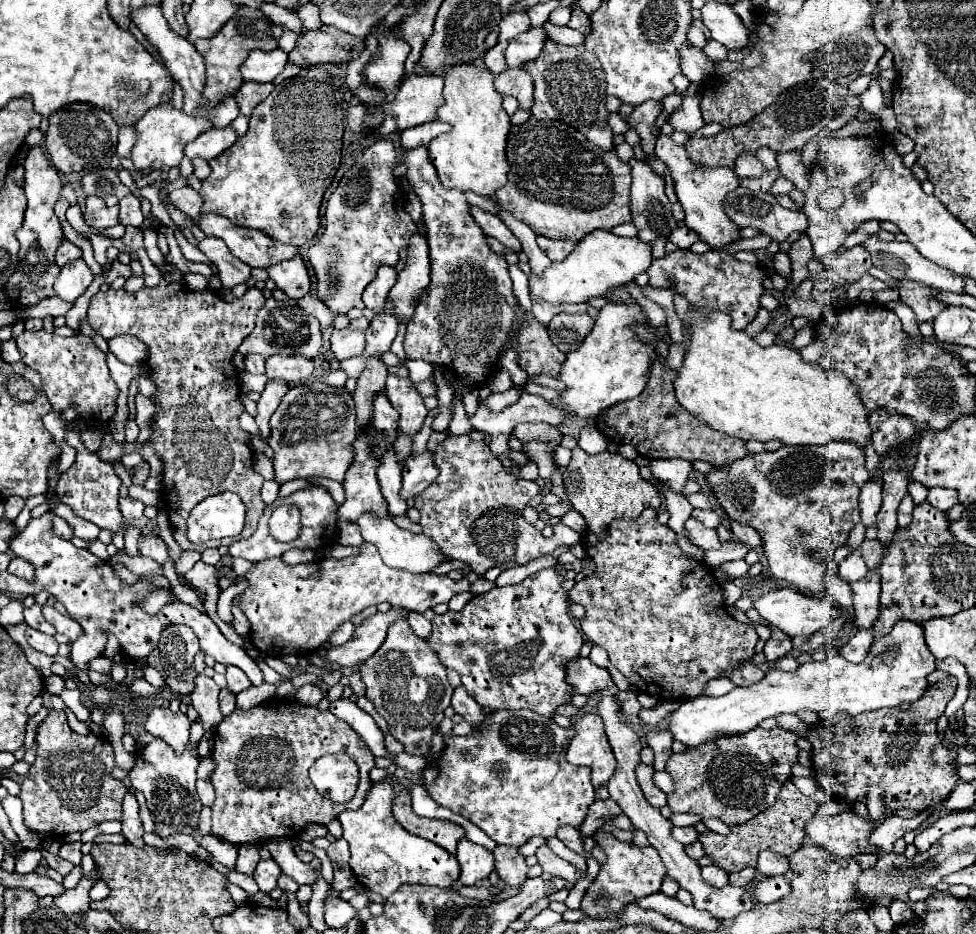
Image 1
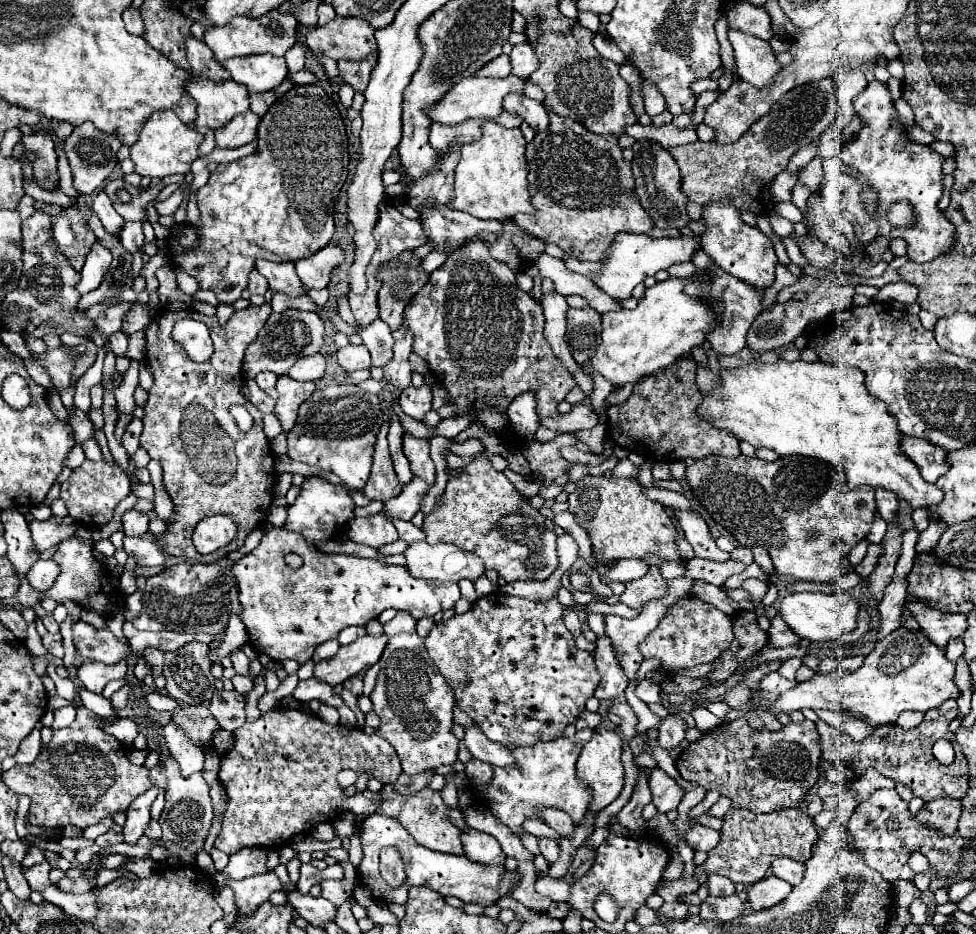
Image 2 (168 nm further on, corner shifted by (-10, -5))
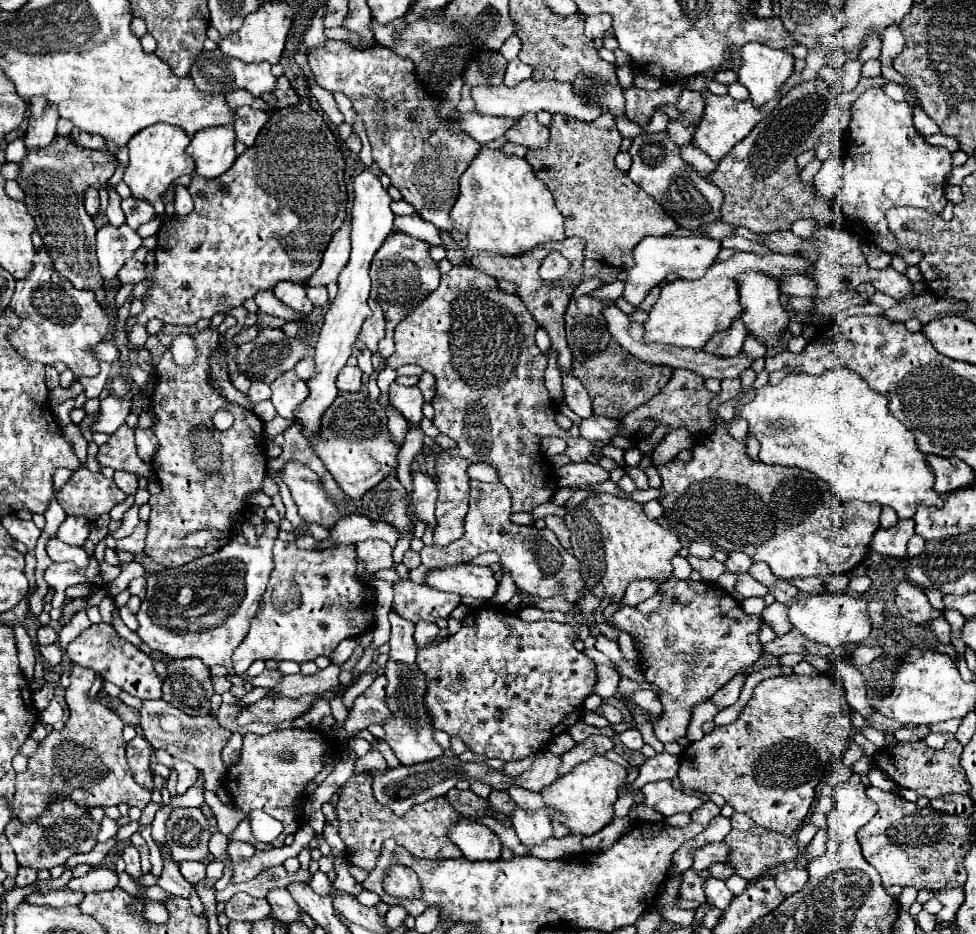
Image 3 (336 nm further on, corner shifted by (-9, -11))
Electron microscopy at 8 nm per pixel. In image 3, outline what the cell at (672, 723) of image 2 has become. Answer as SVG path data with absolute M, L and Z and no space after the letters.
M671 576L661 584L657 592L663 596L663 600L655 612L643 614L635 606L621 606L613 614L613 624L617 630L627 632L633 640L641 644L643 658L639 660L639 670L647 684L657 686L657 696L663 704L663 716L653 724L655 734L661 742L675 742L677 738L685 736L693 706L709 700L733 676L749 670L759 660L763 652L763 646L759 642L759 628L763 624L763 618L745 614L731 592L709 582L679 580Z

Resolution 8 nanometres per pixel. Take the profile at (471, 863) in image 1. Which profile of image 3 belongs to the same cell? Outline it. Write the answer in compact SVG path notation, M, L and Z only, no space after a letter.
M459 818L449 830L447 836L453 844L459 846L467 860L499 860L501 842L493 830L473 822L469 818Z

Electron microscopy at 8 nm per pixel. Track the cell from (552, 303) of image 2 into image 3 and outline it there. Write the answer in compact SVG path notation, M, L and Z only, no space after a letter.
M563 374L563 402L579 416L579 418L589 418L593 416L591 410L591 400L587 396L587 390L579 380L575 380L573 374Z

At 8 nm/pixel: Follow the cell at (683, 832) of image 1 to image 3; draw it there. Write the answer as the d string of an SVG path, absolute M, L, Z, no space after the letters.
M725 842L719 844L707 844L699 850L695 850L695 870L707 870L715 862L727 862L729 860L729 846Z

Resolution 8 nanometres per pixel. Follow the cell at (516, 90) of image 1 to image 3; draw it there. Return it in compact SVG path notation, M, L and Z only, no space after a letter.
M527 114L523 118L519 118L519 124L515 124L515 128L511 128L511 132L507 132L505 136L509 142L513 144L521 144L529 150L537 150L537 148L547 148L549 144L549 128L543 128L535 114Z

